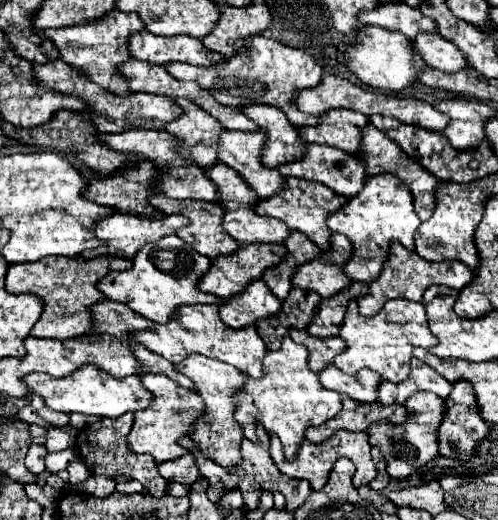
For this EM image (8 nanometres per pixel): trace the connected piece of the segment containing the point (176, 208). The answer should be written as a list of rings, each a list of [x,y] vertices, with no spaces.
[[[154,194],[154,196],[148,196],[148,204],[164,214],[182,214],[188,218],[188,226],[184,228],[178,228],[176,236],[182,238],[186,244],[190,244],[196,252],[208,256],[208,258],[214,258],[214,256],[220,256],[220,254],[230,254],[234,252],[234,248],[238,248],[240,244],[230,238],[222,226],[220,226],[220,218],[222,218],[222,208],[216,204],[216,202],[204,202],[204,200],[174,200],[174,198],[168,198],[164,194]]]

